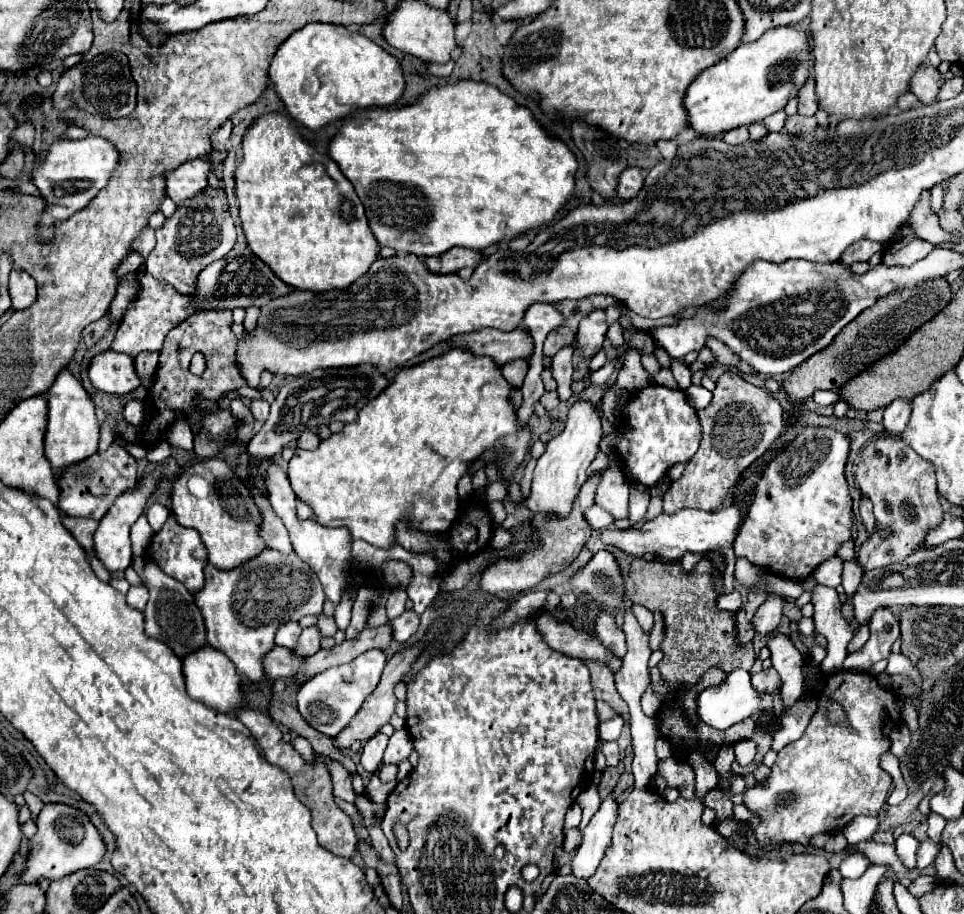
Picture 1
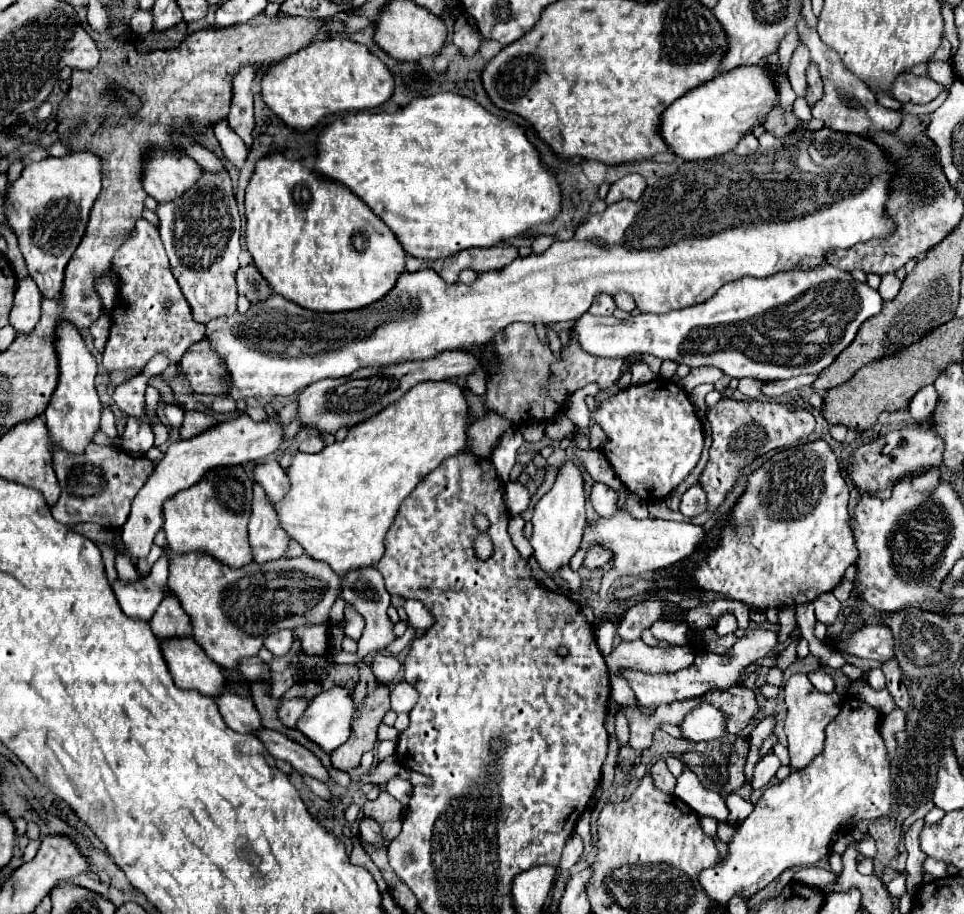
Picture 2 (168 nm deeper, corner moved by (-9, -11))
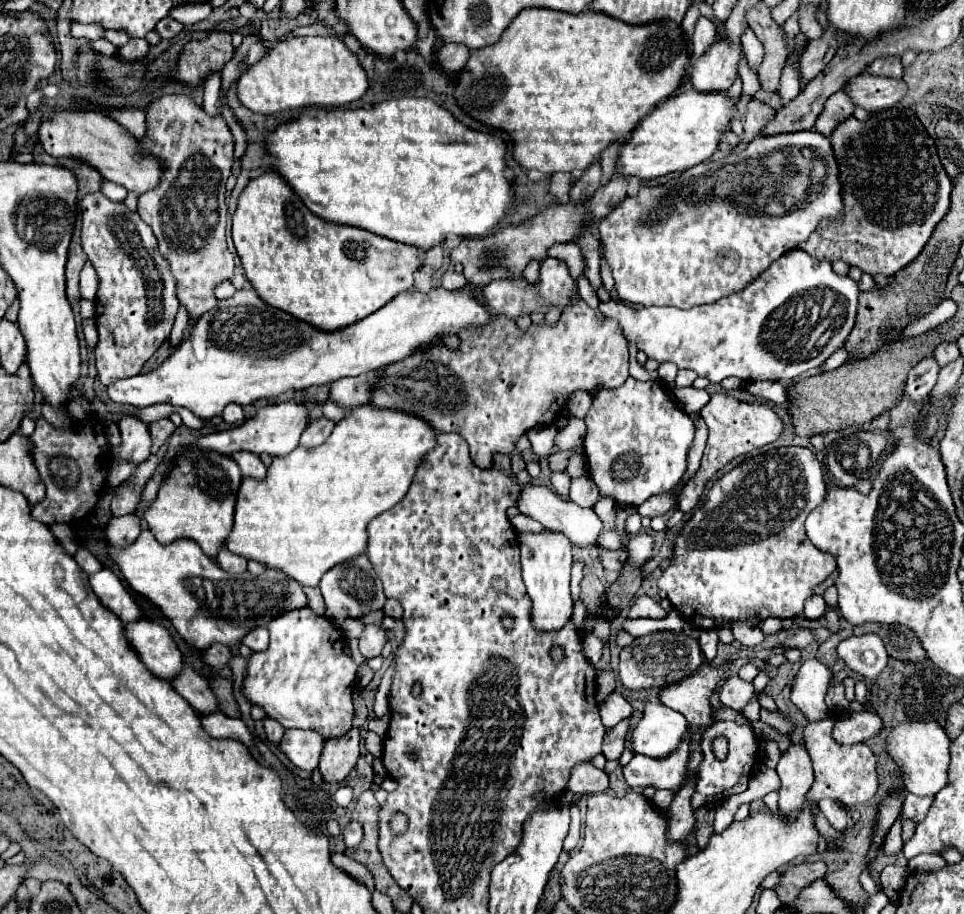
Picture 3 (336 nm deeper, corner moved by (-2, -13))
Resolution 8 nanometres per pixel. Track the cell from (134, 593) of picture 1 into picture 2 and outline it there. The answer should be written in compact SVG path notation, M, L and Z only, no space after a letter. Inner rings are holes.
M161 555L161 559L153 565L151 575L143 581L123 581L115 579L113 581L113 593L123 609L125 615L129 617L139 617L149 621L157 609L157 605L163 601L163 591L165 591L165 581L167 581L167 571L169 559L167 555Z

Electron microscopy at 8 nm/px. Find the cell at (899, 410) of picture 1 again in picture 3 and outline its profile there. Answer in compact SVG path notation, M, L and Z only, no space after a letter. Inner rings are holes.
M926 357L922 359L910 373L908 373L908 381L906 381L906 389L904 395L910 397L914 403L924 403L928 399L928 393L932 391L936 377L938 377L938 363L934 361L934 357Z

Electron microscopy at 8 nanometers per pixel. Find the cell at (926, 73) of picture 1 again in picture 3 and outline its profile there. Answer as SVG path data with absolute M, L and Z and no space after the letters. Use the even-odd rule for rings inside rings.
M860 73L858 77L852 77L846 87L852 101L868 111L890 109L898 105L902 97L908 93L908 85L902 79L874 77L868 73Z

